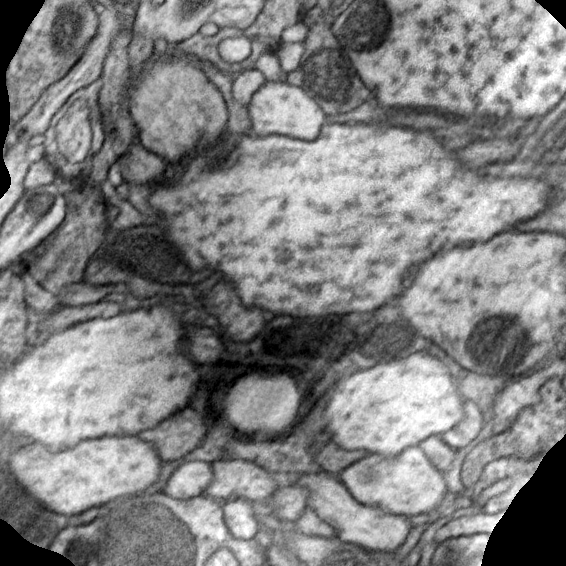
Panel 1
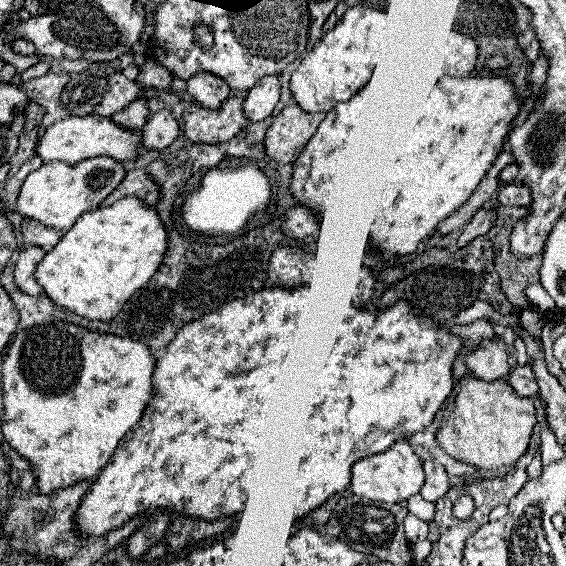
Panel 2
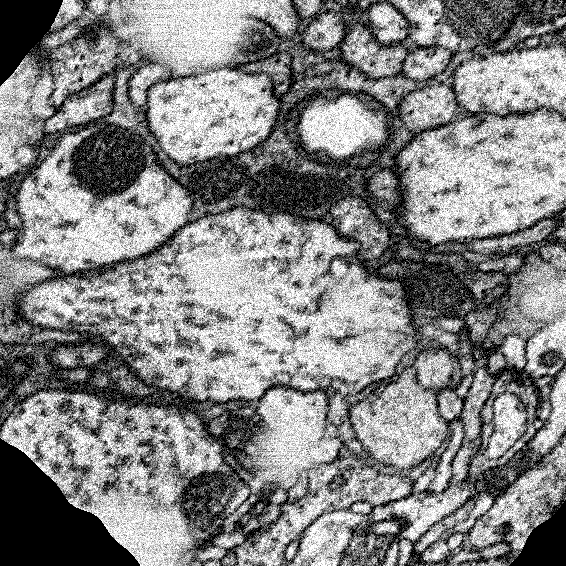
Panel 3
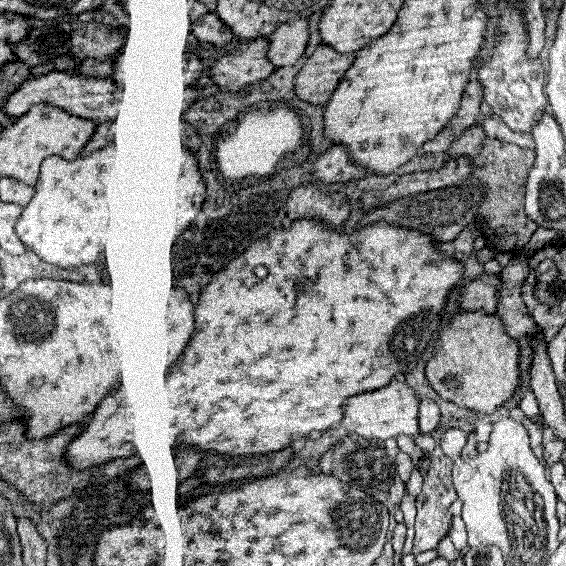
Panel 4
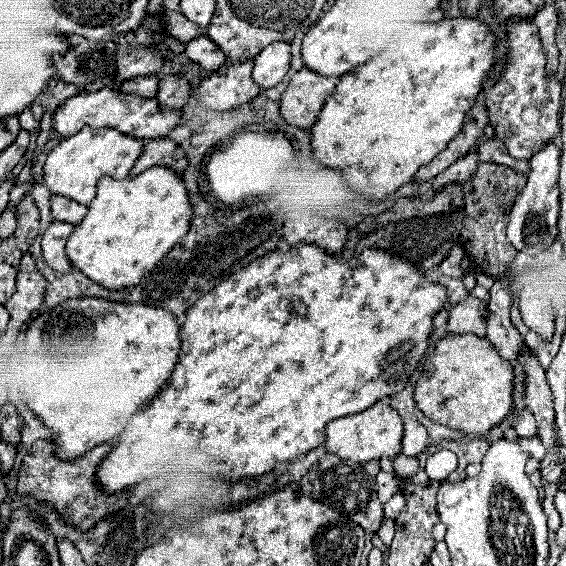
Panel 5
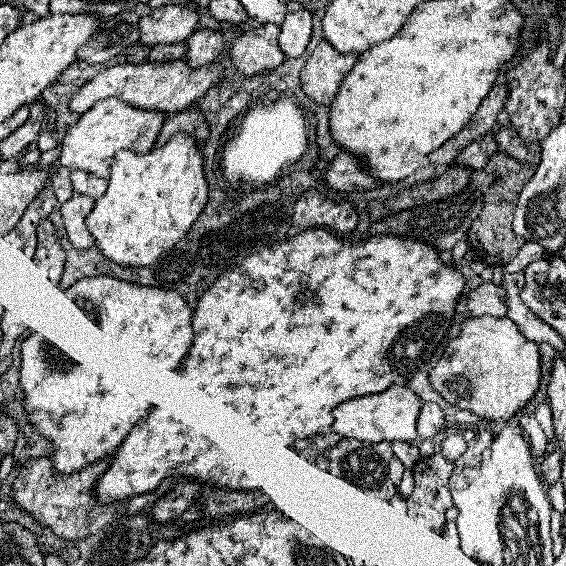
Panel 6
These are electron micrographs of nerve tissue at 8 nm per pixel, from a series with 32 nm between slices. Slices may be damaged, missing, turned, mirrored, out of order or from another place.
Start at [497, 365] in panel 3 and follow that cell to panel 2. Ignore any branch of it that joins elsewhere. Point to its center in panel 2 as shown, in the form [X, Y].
[531, 320]

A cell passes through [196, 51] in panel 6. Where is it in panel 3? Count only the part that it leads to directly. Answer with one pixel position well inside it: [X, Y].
[326, 31]

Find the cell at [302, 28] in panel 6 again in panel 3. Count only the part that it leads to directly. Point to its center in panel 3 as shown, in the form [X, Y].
[427, 63]

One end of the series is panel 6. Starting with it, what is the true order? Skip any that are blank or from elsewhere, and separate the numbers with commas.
6, 4, 5, 1, 2, 3

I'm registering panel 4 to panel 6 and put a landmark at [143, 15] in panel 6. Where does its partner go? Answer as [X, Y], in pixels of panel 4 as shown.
[77, 26]

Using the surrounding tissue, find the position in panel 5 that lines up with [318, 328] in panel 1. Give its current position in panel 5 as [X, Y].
[230, 261]

